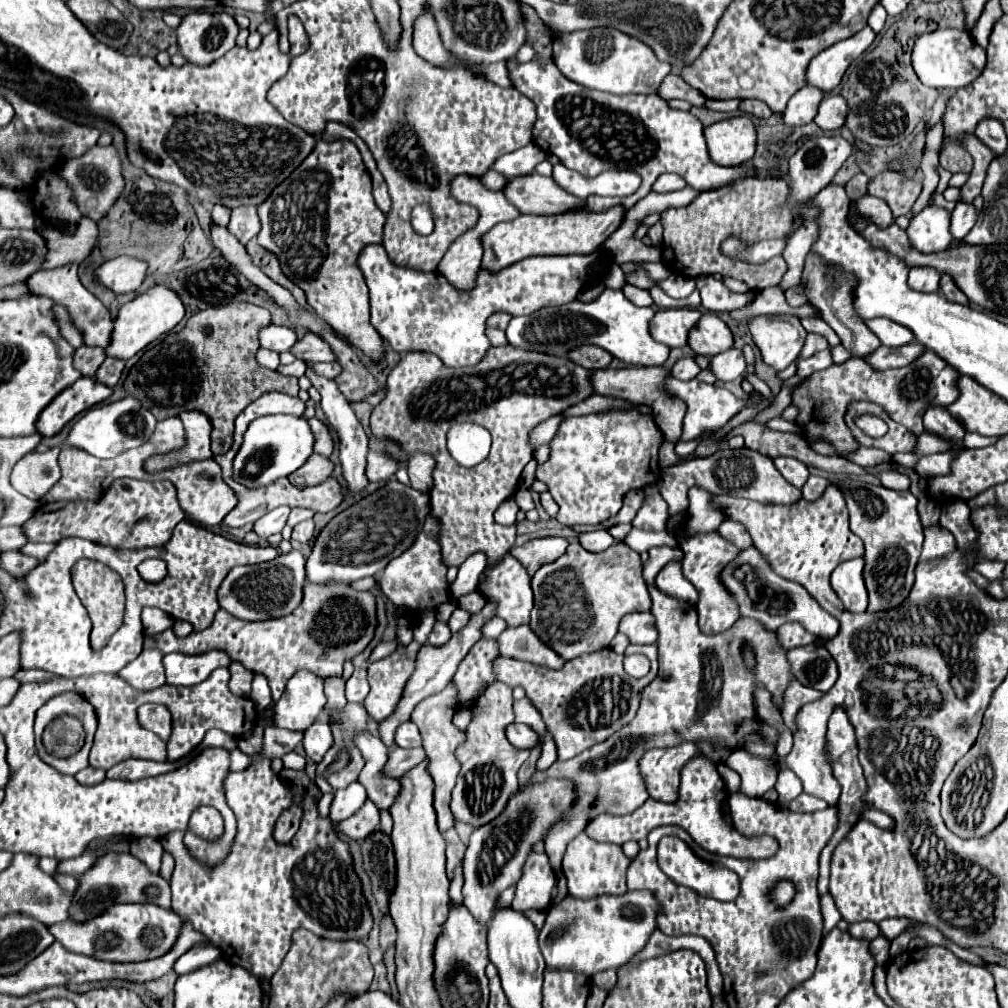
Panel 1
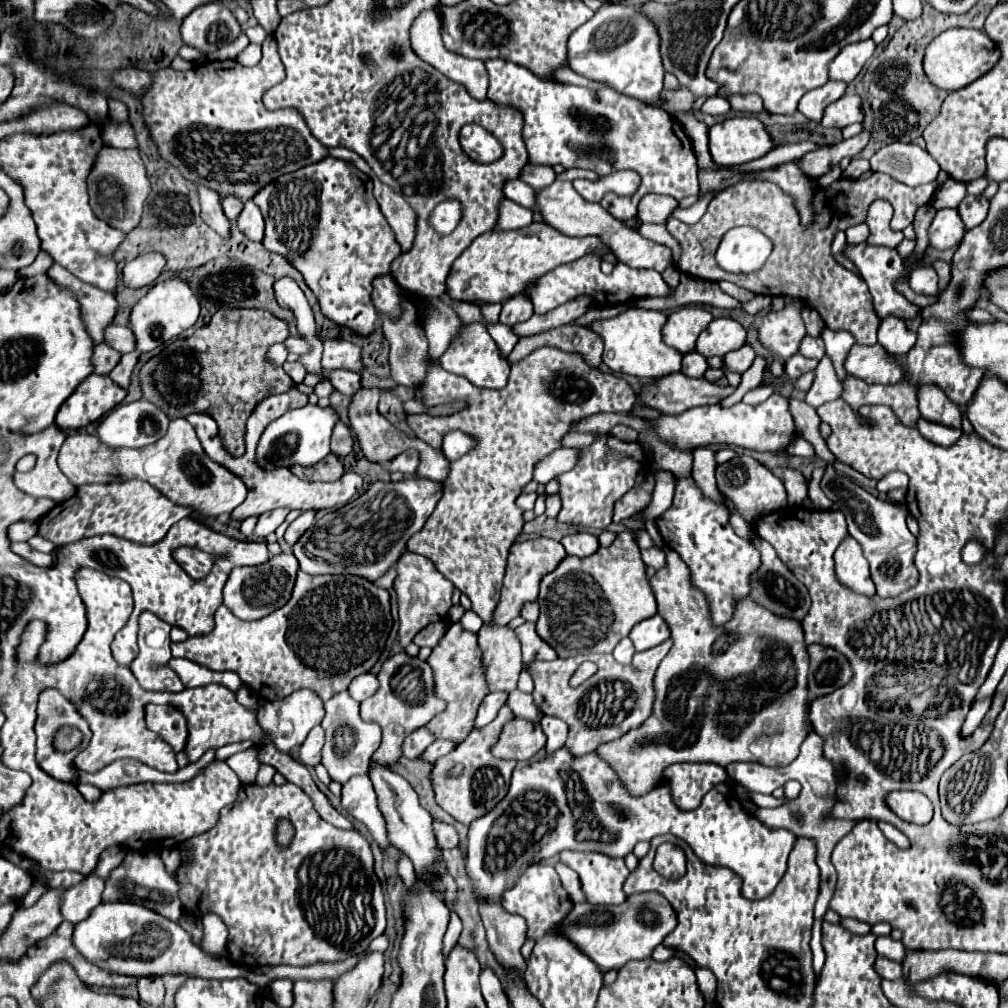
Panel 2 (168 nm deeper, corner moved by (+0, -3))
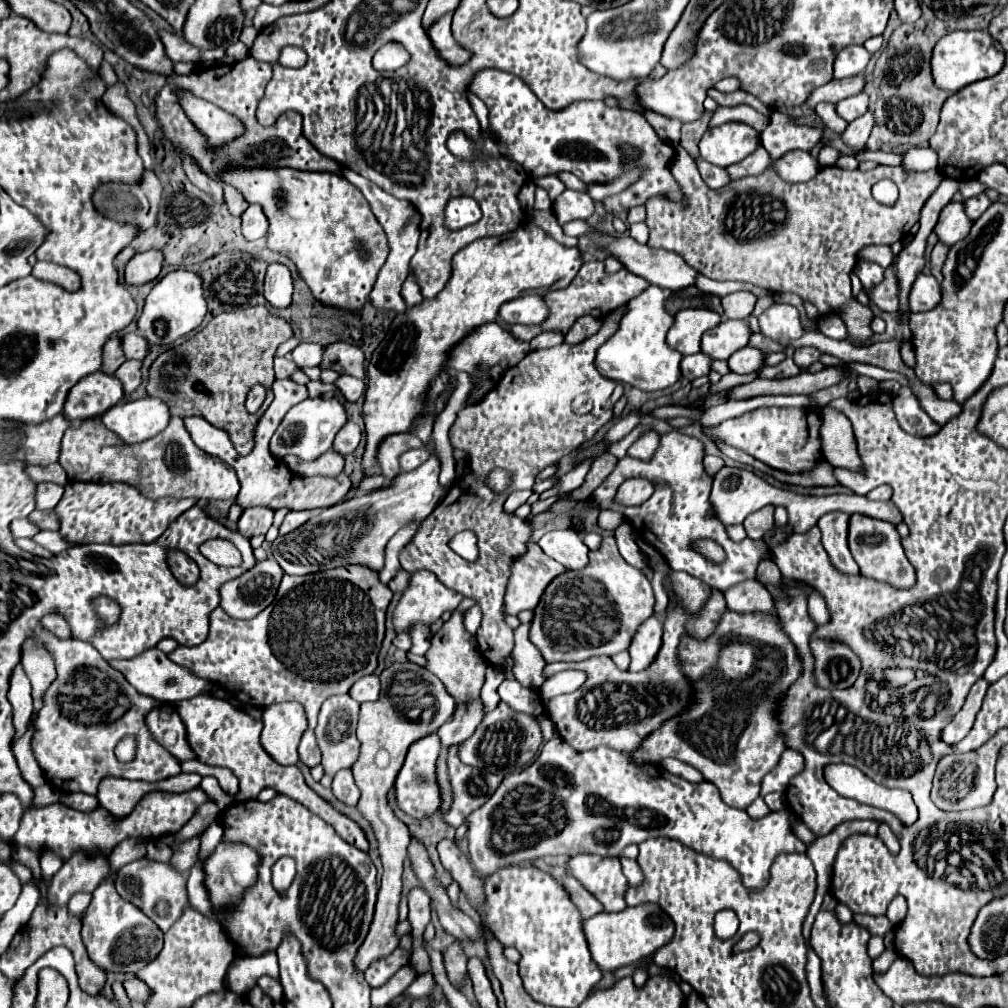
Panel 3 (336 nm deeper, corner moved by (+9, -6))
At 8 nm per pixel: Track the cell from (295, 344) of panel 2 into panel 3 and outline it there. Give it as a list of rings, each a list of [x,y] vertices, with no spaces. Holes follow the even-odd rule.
[[[300,342],[290,354],[292,354],[292,360],[296,362],[296,366],[300,366],[300,368],[318,366],[322,362],[324,346],[312,344],[312,342]]]

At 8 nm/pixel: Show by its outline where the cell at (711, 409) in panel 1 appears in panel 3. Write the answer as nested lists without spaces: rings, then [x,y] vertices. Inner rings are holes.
[[[758,408],[746,412],[742,416],[720,422],[714,428],[704,428],[702,432],[710,440],[722,440],[734,448],[744,450],[746,454],[762,460],[764,464],[784,470],[784,472],[800,472],[808,470],[820,460],[820,418],[812,414],[810,408]]]

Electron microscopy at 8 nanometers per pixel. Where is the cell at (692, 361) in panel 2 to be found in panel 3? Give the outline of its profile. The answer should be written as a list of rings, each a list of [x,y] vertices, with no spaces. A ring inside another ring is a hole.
[[[702,352],[698,354],[690,354],[690,356],[684,356],[682,358],[682,364],[680,364],[680,370],[682,370],[682,378],[686,380],[694,380],[698,376],[704,376],[710,372],[710,358],[706,358]]]

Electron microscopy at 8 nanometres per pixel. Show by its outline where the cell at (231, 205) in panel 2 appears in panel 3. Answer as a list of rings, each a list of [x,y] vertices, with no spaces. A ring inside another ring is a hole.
[[[224,184],[224,202],[228,206],[228,212],[236,214],[236,216],[240,216],[244,208],[248,208],[248,202],[244,202],[244,198],[240,198],[240,192],[232,190],[232,186],[228,186],[228,184]]]

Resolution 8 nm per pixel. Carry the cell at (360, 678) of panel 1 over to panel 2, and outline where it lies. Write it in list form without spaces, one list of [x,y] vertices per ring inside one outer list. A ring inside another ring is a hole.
[[[363,673],[353,679],[353,683],[349,685],[349,693],[355,701],[365,701],[367,697],[371,697],[377,691],[377,687],[379,687],[377,677],[373,673]]]

